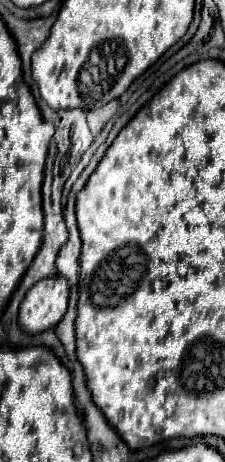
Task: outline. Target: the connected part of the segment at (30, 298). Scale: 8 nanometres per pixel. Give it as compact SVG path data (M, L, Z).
M62 276L40 280L30 288L20 304L20 328L28 334L40 334L54 328L68 306L68 282Z

